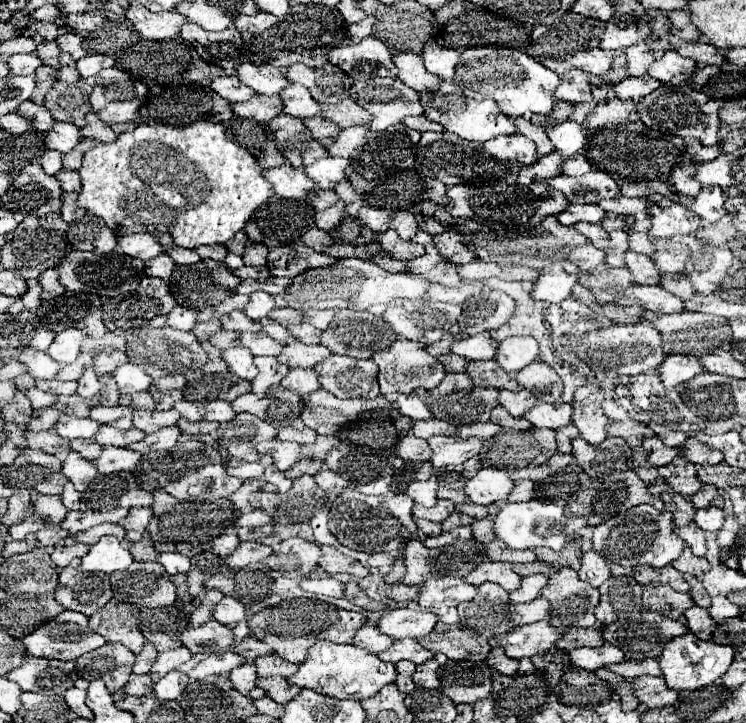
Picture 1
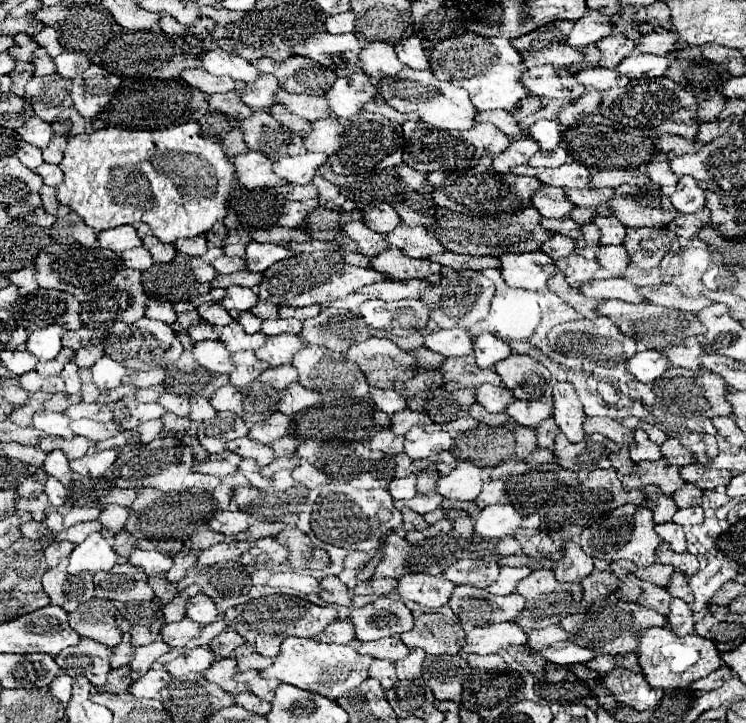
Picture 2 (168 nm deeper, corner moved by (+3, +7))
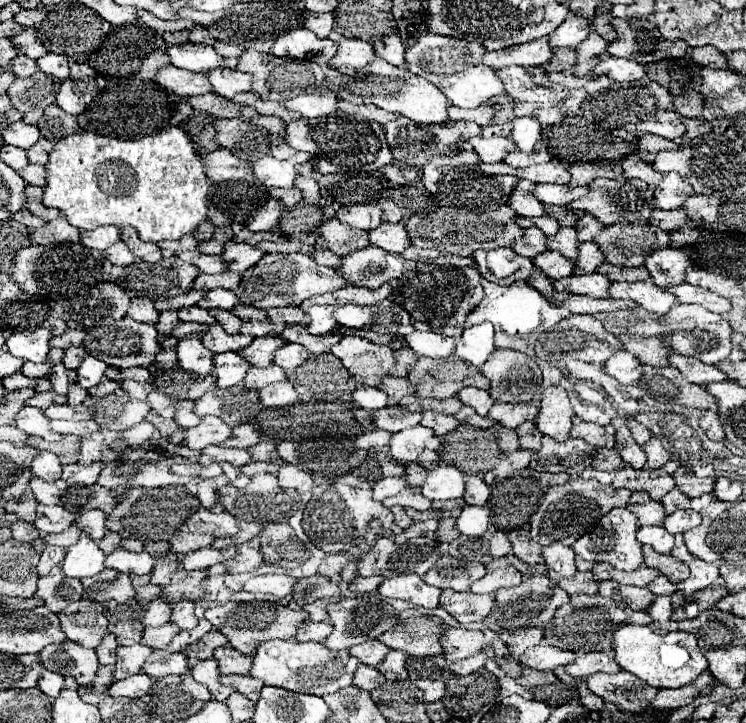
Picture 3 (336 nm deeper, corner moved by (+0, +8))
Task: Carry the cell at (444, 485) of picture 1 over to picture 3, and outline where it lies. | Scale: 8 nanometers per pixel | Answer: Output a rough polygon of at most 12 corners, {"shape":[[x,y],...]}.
{"shape":[[418,462],[406,464],[406,480],[410,486],[424,484],[428,470]]}

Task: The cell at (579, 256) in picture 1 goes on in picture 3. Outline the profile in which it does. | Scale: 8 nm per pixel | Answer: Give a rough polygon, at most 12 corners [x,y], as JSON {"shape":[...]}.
{"shape":[[540,228],[524,230],[512,248],[520,256],[534,258],[548,252],[546,234]]}

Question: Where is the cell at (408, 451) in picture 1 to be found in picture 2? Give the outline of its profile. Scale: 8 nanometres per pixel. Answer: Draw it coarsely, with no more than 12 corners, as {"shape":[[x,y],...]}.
{"shape":[[390,428],[376,432],[367,447],[397,455],[405,437]]}

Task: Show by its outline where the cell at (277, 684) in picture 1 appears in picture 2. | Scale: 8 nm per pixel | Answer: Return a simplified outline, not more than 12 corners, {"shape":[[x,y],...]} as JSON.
{"shape":[[259,671],[237,673],[235,681],[263,701],[273,701],[279,681],[259,677]]}

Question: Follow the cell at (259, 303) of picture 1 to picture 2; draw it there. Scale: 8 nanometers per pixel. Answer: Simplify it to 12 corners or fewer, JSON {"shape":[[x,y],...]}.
{"shape":[[247,287],[227,289],[219,305],[227,311],[247,311],[257,303]]}

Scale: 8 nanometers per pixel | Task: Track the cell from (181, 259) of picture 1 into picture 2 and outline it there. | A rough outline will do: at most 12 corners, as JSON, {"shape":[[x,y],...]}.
{"shape":[[145,223],[133,225],[151,253],[153,261],[163,263],[175,257],[173,245],[161,243]]}

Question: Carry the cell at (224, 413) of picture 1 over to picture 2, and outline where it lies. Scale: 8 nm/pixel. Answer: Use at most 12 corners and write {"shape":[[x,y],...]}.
{"shape":[[205,397],[191,401],[189,419],[207,421],[217,411]]}

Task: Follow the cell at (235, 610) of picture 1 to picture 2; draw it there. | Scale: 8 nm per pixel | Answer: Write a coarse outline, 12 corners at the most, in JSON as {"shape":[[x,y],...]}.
{"shape":[[203,593],[187,603],[187,617],[199,625],[217,619],[217,605]]}

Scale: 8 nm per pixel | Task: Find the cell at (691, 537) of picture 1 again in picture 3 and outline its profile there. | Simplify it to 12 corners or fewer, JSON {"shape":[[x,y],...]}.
{"shape":[[664,526],[638,528],[638,542],[670,554],[674,536]]}

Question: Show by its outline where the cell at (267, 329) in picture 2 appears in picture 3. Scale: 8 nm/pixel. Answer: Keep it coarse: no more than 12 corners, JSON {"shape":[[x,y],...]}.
{"shape":[[244,322],[240,332],[268,336],[272,322]]}

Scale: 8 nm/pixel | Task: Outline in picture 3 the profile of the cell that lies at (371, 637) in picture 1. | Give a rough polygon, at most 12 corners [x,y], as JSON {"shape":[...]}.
{"shape":[[330,622],[304,624],[296,640],[324,642],[332,634]]}

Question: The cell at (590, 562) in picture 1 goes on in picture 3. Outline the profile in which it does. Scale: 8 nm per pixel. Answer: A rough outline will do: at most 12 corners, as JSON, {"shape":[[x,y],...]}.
{"shape":[[544,546],[550,580],[574,578],[576,554],[570,546]]}

